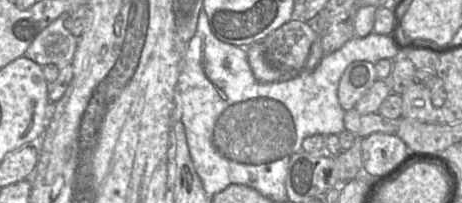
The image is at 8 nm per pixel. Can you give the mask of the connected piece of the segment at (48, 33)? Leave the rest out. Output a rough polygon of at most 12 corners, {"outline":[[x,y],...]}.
{"outline":[[65,17],[47,26],[24,56],[41,66],[72,63],[79,39]]}

